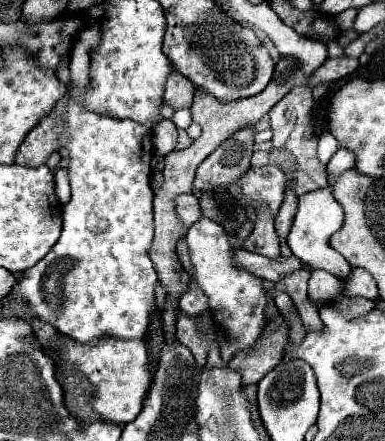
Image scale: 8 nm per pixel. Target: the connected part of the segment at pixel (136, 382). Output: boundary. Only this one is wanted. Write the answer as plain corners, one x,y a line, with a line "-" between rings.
33,323
35,335
43,345
51,345
59,341
61,359
77,373
85,375
87,381
95,387
95,395
91,399
95,413
99,419
127,425
131,423
143,409
143,399
151,385
151,371
149,371
149,353
143,339
115,339
103,337
91,343
79,343
67,337
59,337
57,329
49,323

